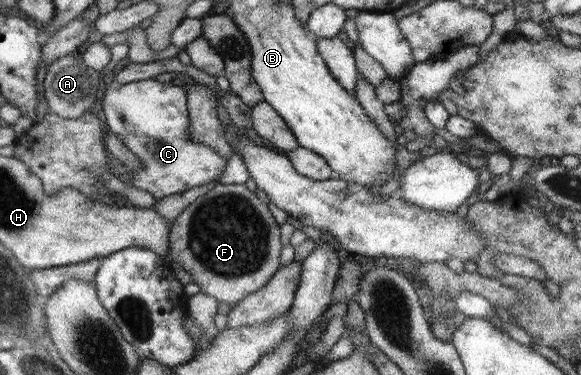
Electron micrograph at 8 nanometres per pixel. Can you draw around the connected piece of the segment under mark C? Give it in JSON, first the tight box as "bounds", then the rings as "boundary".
{"bounds":[103,78,227,199],"boundary":[[[149,78],[142,81],[134,81],[119,84],[114,80],[107,85],[103,98],[104,122],[109,130],[132,152],[143,165],[143,169],[137,169],[132,186],[140,187],[148,193],[152,193],[155,199],[161,199],[172,193],[182,193],[192,187],[200,187],[212,181],[220,181],[227,166],[227,159],[220,157],[216,151],[203,143],[191,141],[187,134],[188,108],[187,94],[180,86],[172,81],[158,82]]]}

